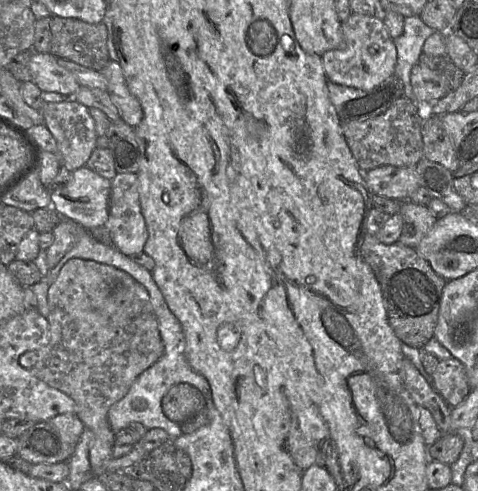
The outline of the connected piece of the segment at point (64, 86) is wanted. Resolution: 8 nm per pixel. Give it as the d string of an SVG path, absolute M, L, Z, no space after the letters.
M33 52L29 60L32 81L42 90L69 96L81 85L75 76L58 63L57 57L49 52Z

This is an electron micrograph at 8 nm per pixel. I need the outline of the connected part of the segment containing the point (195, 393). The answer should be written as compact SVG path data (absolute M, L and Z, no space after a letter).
M177 384L162 399L162 410L171 421L181 424L205 409L201 392L189 384Z

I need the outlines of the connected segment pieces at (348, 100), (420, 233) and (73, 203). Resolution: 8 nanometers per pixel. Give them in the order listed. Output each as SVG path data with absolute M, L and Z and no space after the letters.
M395 74L370 90L360 90L328 81L328 96L340 122L364 121L386 112L399 98L404 96L404 84Z
M411 200L402 202L399 214L403 227L398 241L412 248L420 244L437 221L427 206L418 205Z
M87 166L72 171L70 180L62 187L52 188L51 207L64 218L71 219L87 230L104 228L109 216L111 181Z

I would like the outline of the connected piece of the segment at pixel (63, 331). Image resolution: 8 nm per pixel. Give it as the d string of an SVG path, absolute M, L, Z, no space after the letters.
M71 259L48 289L50 341L38 350L20 355L19 364L47 385L60 390L75 403L75 414L93 433L91 469L112 458L114 431L108 421L110 407L121 400L131 385L164 353L158 321L147 289L127 272L92 260Z

